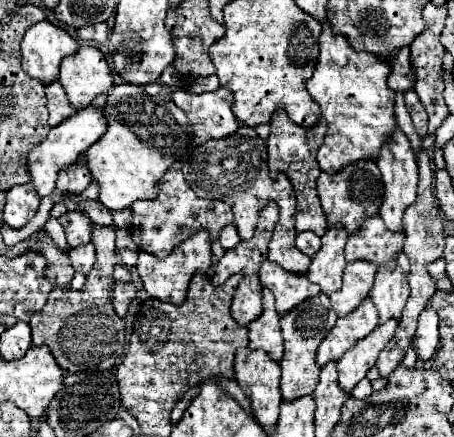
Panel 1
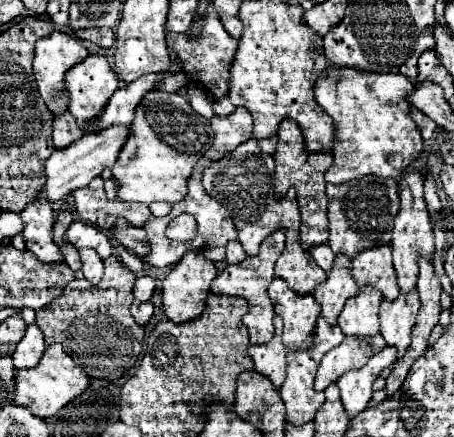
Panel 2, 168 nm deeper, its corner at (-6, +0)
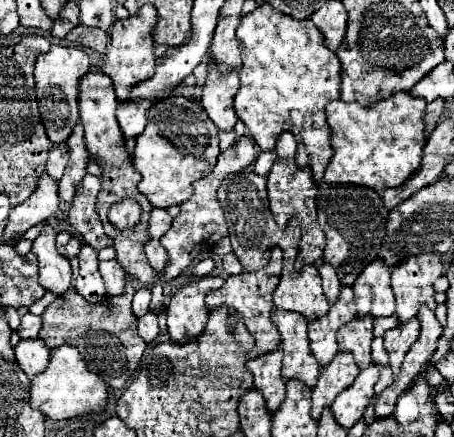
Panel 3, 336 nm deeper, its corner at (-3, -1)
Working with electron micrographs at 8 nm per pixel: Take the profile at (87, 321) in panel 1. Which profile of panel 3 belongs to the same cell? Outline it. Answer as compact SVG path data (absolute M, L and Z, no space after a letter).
M128 279L126 291L122 295L108 297L100 305L88 305L86 299L72 295L70 289L64 297L50 303L50 307L44 311L40 339L50 349L60 345L76 347L94 373L98 373L112 389L122 389L138 371L142 355L146 351L146 343L138 335L138 319L130 309L134 293L134 281Z

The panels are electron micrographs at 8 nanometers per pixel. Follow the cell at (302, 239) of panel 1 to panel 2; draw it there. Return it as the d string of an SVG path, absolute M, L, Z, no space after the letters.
M323 244L323 246L313 246L309 254L315 258L315 262L317 262L325 272L331 270L331 264L333 264L335 254L333 254L333 250L331 250L327 244Z

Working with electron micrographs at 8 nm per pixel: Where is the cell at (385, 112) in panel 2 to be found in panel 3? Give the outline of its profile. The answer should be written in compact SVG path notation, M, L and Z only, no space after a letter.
M406 91L390 95L372 107L344 101L328 103L326 115L328 125L332 127L334 157L324 173L324 181L350 183L370 187L374 191L406 183L418 171L426 145L424 107L424 99L416 99Z

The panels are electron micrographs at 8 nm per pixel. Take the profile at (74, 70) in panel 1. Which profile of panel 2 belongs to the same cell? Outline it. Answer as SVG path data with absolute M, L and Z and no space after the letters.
M89 54L67 72L65 86L69 94L69 110L79 126L83 126L103 110L105 102L119 88L119 78L105 56Z

